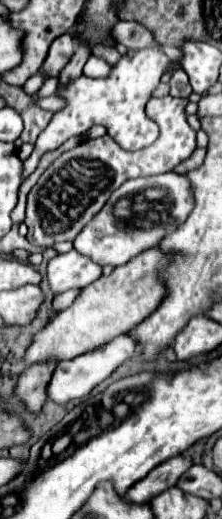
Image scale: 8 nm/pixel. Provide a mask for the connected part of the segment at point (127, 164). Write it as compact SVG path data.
M150 99L146 113L160 127L160 137L154 145L142 151L124 151L114 139L108 135L100 139L84 139L72 151L62 153L38 179L38 183L28 193L26 205L26 225L28 225L28 241L42 249L52 247L58 241L72 241L82 227L102 209L110 193L120 187L130 177L142 175L158 175L172 171L178 163L188 159L188 155L196 149L196 133L186 121L184 107L188 99Z

